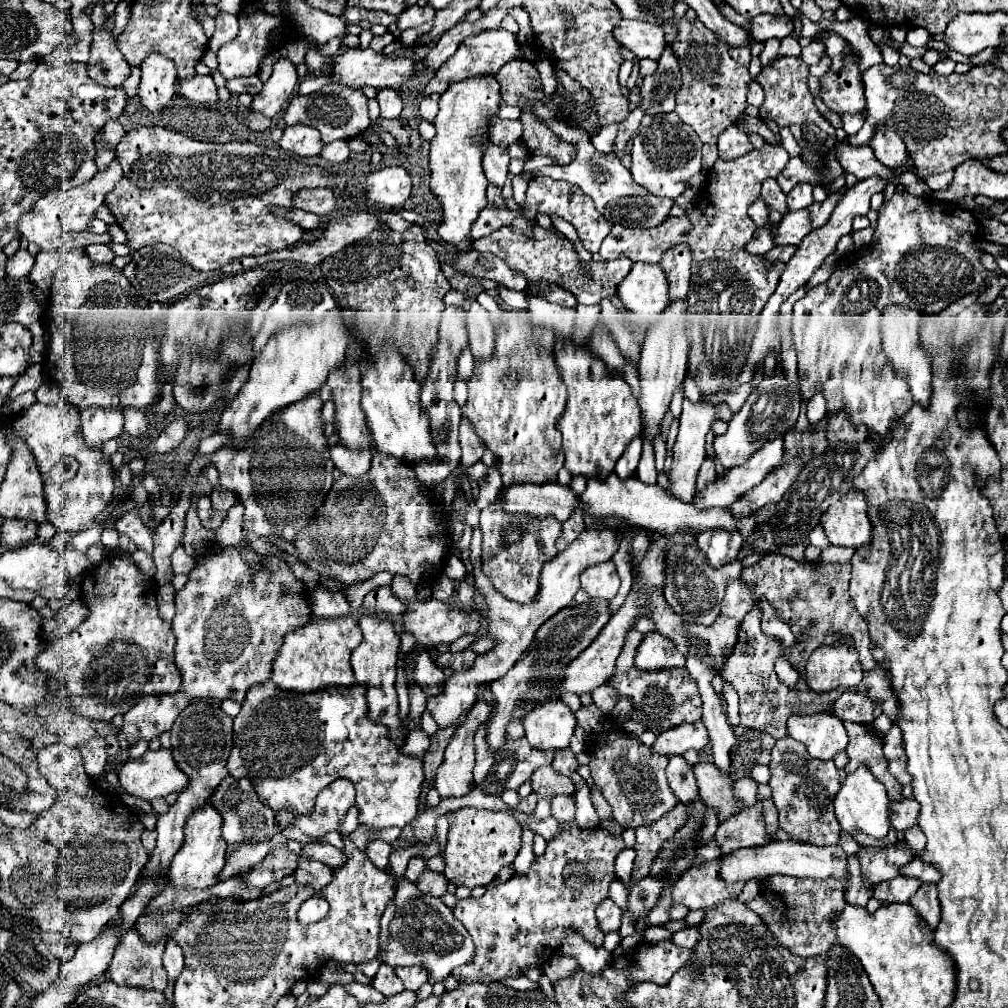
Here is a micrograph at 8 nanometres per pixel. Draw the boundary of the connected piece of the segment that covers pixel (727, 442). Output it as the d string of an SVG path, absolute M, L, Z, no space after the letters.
M774 374L770 378L764 378L752 390L742 410L732 416L732 420L728 422L728 430L722 436L716 436L714 440L716 462L720 462L726 470L744 464L756 450L764 446L764 438L768 442L772 440L772 436L784 436L784 432L788 432L796 424L800 404L802 396L798 392L798 386L790 382L784 374Z

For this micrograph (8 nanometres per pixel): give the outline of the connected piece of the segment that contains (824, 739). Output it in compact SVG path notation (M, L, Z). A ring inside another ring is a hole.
M820 712L812 716L790 716L788 734L802 742L812 758L832 760L848 744L846 728L834 714Z

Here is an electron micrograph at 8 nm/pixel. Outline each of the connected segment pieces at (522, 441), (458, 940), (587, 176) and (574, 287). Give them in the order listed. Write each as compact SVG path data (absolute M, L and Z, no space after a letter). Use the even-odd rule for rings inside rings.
M508 312L500 326L496 328L496 348L488 362L476 362L474 374L468 380L468 402L462 406L462 416L470 420L476 436L492 450L498 458L498 470L502 474L504 486L518 482L544 484L554 482L558 470L564 466L562 436L556 428L560 414L566 408L566 386L562 384L552 352L538 348L532 340L532 324L526 316Z
M402 878L396 890L396 914L390 922L390 938L384 950L378 954L382 964L390 966L422 966L428 970L430 982L442 982L454 968L470 964L474 960L474 944L466 928L454 918L452 910L434 896L422 894L414 882ZM414 952L420 952L416 958Z
M528 104L528 108L532 108L532 112L536 112L536 116L540 116L540 120L544 120L544 124L548 124L548 128L552 128L552 132L556 132L556 136L560 136L560 140L568 142L572 140L572 144L576 144L578 156L576 160L572 160L572 164L568 166L544 166L540 170L534 170L532 176L548 176L554 180L566 180L570 184L576 184L578 188L584 190L584 194L588 194L598 212L602 212L602 216L612 222L612 224L620 224L624 228L654 228L660 222L666 220L670 208L672 208L672 200L670 198L660 198L660 196L652 196L650 192L646 192L646 188L640 188L634 180L630 170L626 170L620 164L620 158L614 152L598 152L592 142L590 142L590 134L584 128L572 126L566 120L556 120L556 116L552 116L552 112L548 112L548 108L540 108L540 104Z
M508 226L496 230L490 236L478 238L474 242L474 248L478 252L492 252L500 256L506 264L510 264L514 270L518 268L520 272L526 274L528 282L538 282L538 280L548 280L556 282L568 292L572 292L578 300L578 304L598 304L602 298L614 298L618 284L626 278L626 274L632 268L632 260L610 260L610 262L582 262L572 248L570 240L562 234L552 234L544 228L534 228L534 236L520 236L512 232Z

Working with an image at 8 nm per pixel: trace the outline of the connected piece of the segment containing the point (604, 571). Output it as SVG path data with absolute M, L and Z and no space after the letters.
M612 560L586 568L580 576L580 582L582 582L582 590L588 596L604 598L604 600L612 600L614 590L620 588L620 578L616 574Z

